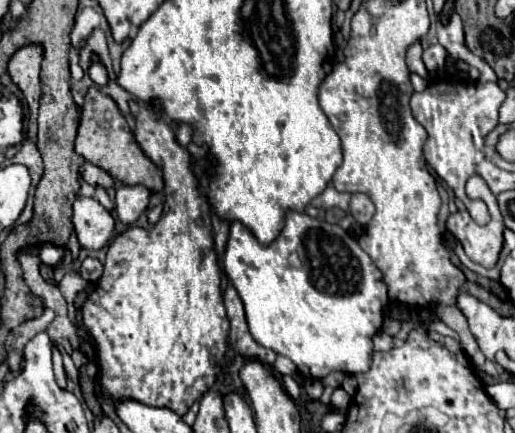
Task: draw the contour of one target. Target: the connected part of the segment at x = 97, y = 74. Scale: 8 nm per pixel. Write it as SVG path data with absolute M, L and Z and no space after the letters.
M93 56L93 60L95 60L95 64L91 64L91 68L89 68L89 76L93 78L93 82L105 84L107 82L107 70L105 70L103 64L99 64L97 56Z

